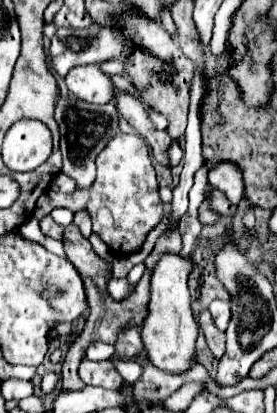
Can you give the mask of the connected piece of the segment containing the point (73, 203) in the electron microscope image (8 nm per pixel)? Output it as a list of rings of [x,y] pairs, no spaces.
[[[118,133],[98,155],[96,159],[98,175],[88,189],[76,189],[74,193],[56,193],[48,191],[40,197],[34,217],[42,219],[52,213],[56,207],[66,207],[70,211],[86,209],[94,233],[116,253],[136,253],[142,249],[146,235],[160,223],[164,217],[164,207],[158,195],[158,179],[150,161],[150,149],[146,141],[138,135]]]

